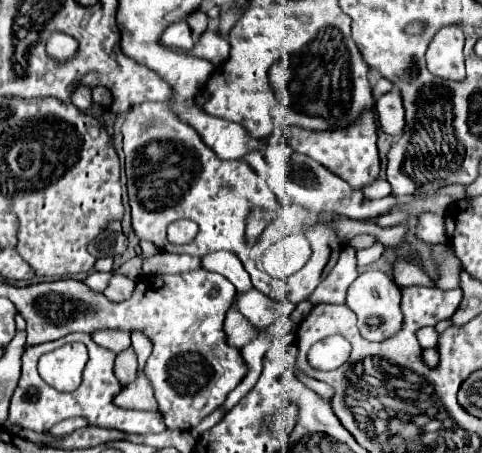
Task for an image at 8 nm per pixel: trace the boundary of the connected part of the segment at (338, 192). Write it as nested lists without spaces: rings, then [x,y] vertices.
[[[293,153],[289,165],[287,165],[289,173],[287,173],[287,193],[291,195],[291,199],[295,203],[299,203],[301,207],[309,209],[309,211],[333,211],[333,213],[339,213],[339,215],[345,215],[345,217],[351,217],[351,219],[373,219],[381,213],[387,213],[391,207],[395,205],[409,205],[415,197],[383,197],[383,199],[365,199],[363,193],[359,189],[353,189],[347,181],[343,181],[341,177],[337,177],[335,173],[331,173],[327,167],[323,167],[321,163],[313,161],[311,157],[307,155],[301,155],[301,153]]]

